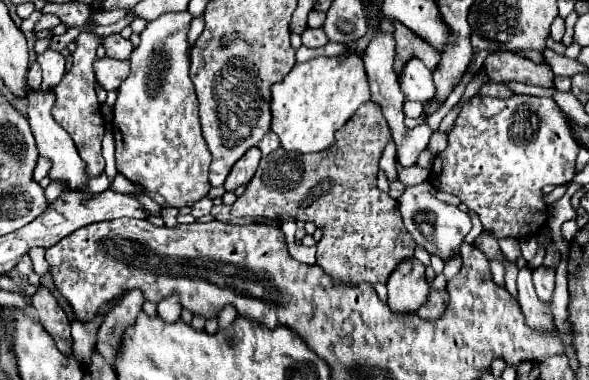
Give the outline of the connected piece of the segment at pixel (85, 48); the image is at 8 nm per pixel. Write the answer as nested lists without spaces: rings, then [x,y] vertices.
[[[82,32],[76,38],[76,52],[74,56],[74,64],[70,68],[70,72],[64,76],[62,84],[58,84],[58,88],[54,88],[56,94],[56,102],[52,106],[52,116],[54,120],[70,134],[70,138],[74,140],[80,158],[86,162],[86,170],[88,176],[98,176],[104,170],[104,158],[102,158],[102,136],[104,136],[104,118],[100,112],[100,104],[96,98],[96,80],[94,80],[94,70],[92,70],[92,62],[96,60],[96,48],[98,48],[98,36],[92,32]]]

